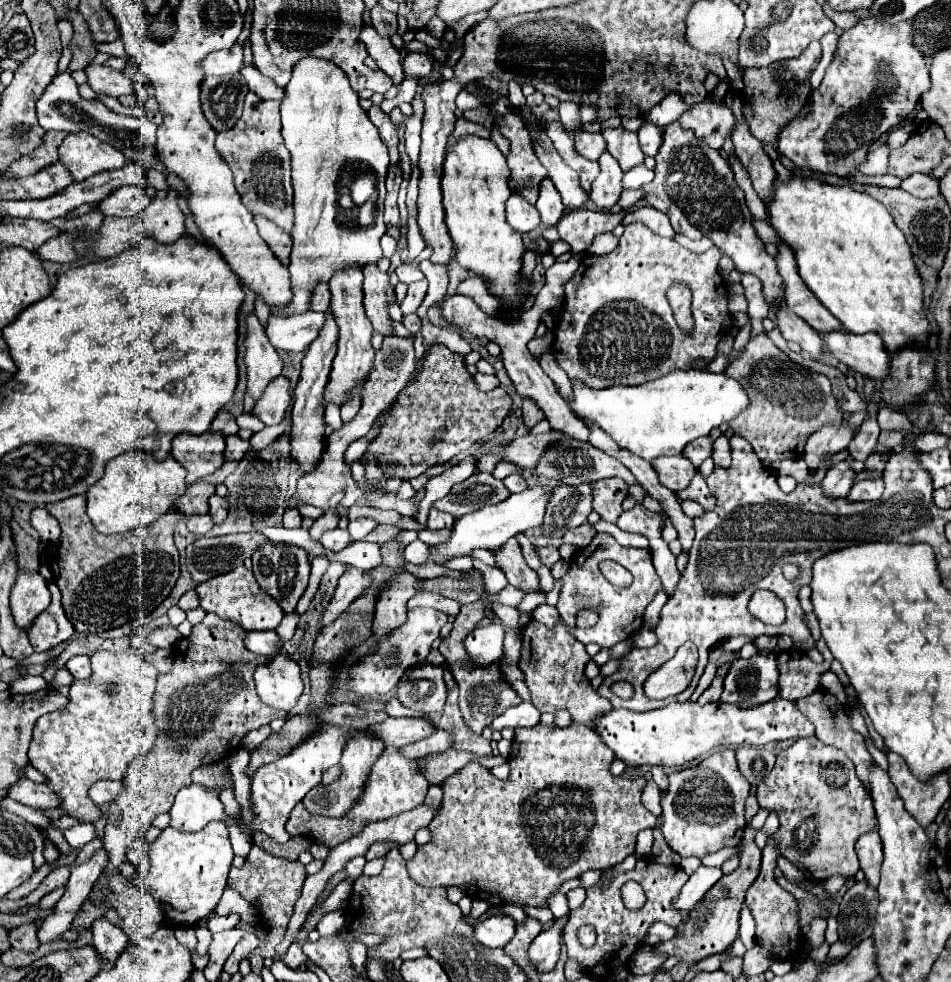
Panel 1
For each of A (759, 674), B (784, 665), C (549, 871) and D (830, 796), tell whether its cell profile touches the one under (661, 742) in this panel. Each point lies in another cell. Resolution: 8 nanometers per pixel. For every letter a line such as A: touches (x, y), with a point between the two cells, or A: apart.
A: touches (749, 707)
B: touches (787, 698)
C: touches (605, 743)
D: touches (805, 737)

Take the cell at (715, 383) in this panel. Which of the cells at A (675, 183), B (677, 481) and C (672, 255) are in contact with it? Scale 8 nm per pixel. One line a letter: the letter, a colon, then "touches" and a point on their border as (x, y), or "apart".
A: apart
B: touches (666, 454)
C: touches (629, 385)

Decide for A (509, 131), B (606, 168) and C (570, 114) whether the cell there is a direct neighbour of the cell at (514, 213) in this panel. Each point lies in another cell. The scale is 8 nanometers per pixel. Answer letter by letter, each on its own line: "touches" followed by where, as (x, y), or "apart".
A: touches (524, 198)
B: apart
C: apart

